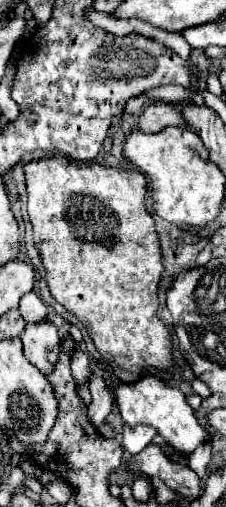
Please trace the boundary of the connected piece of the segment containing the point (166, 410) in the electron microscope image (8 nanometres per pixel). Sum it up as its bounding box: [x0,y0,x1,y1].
[112,374,210,456]

